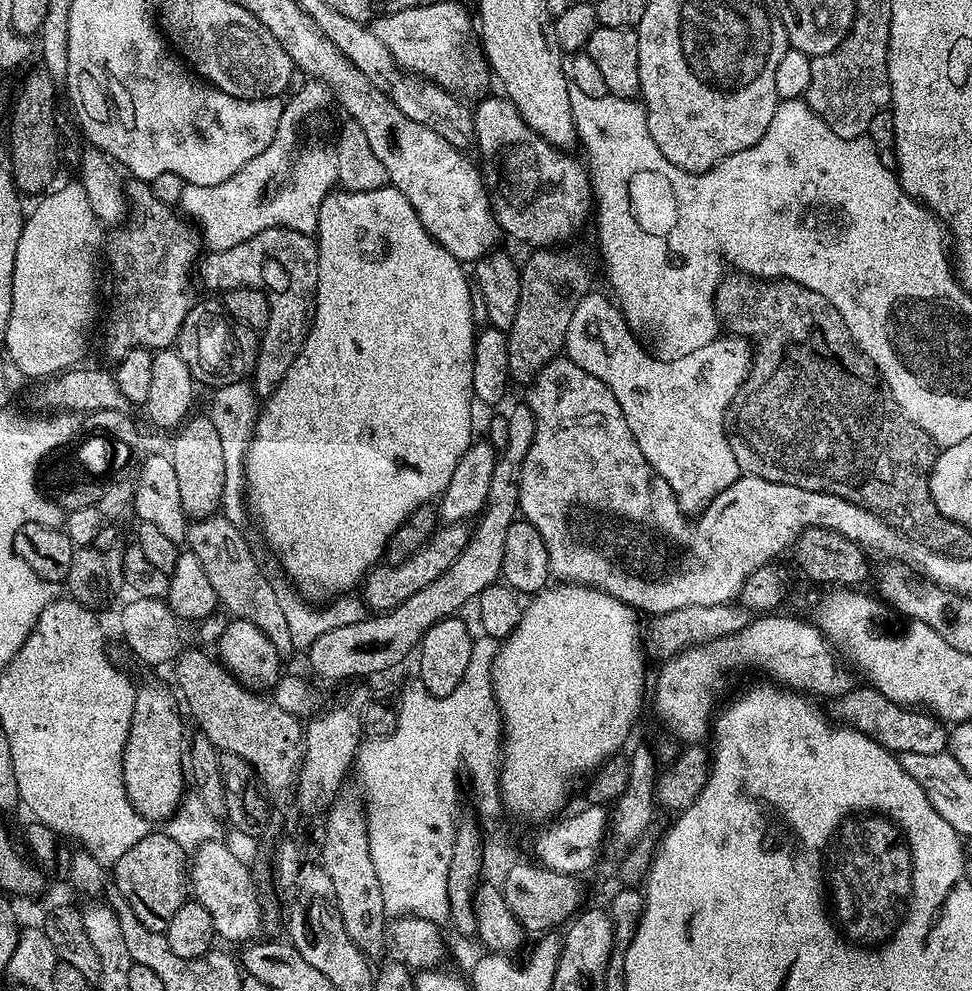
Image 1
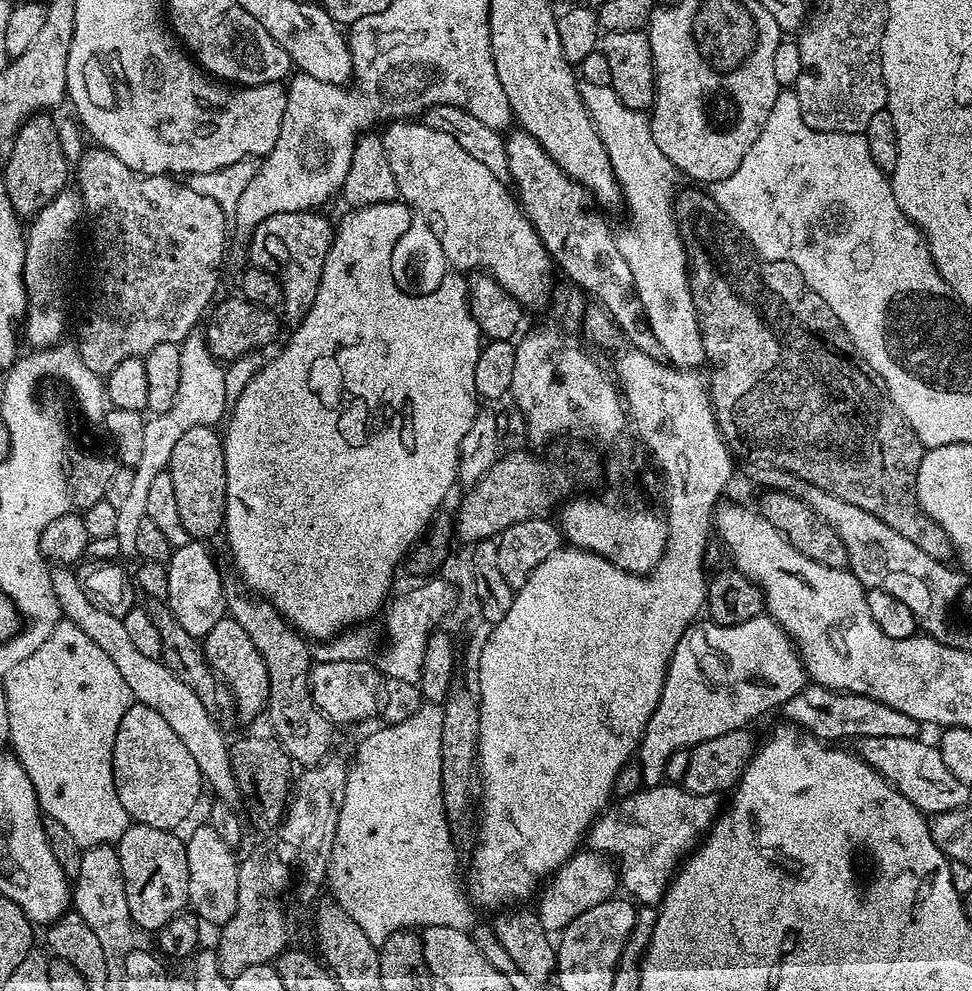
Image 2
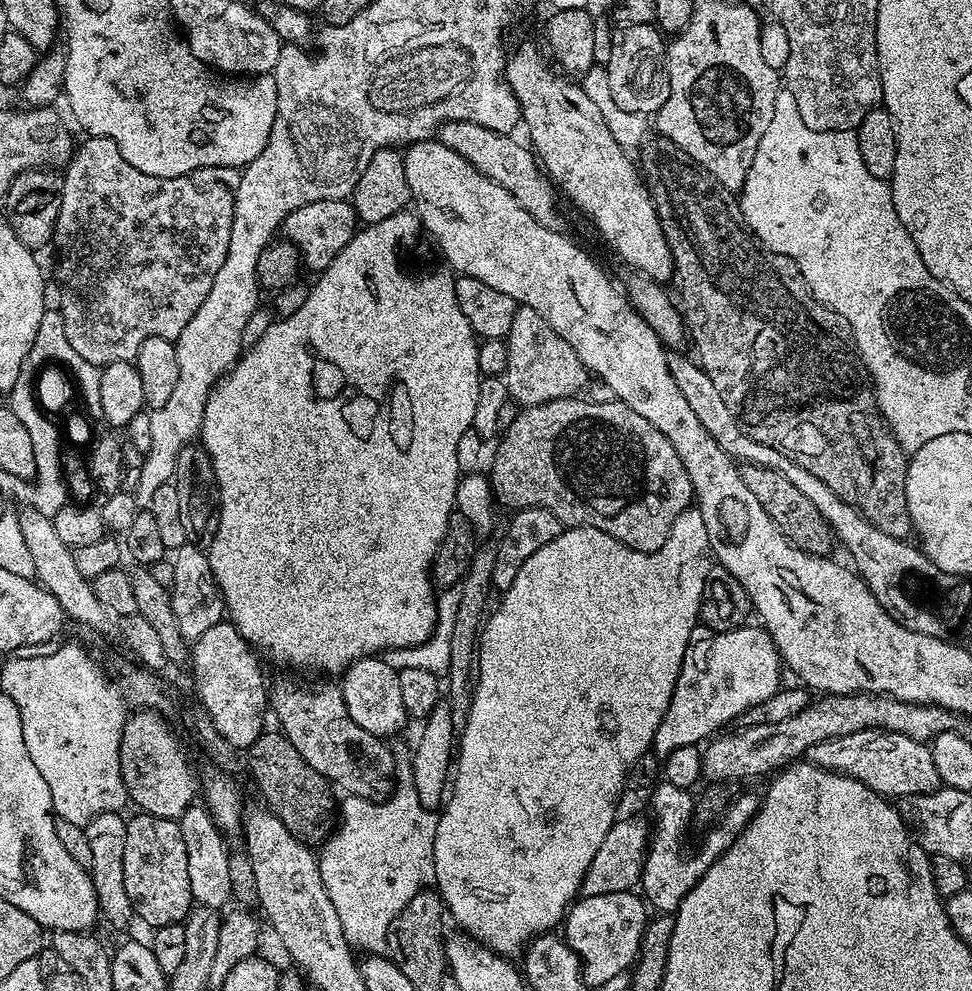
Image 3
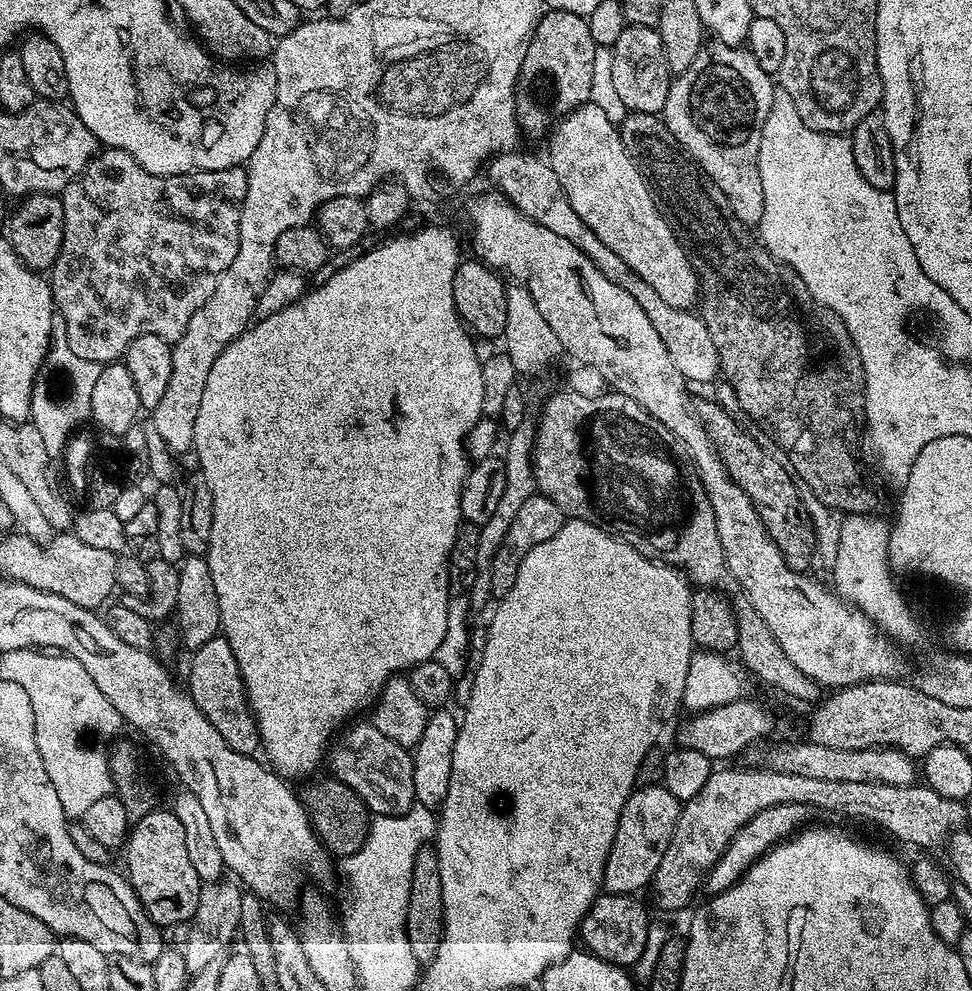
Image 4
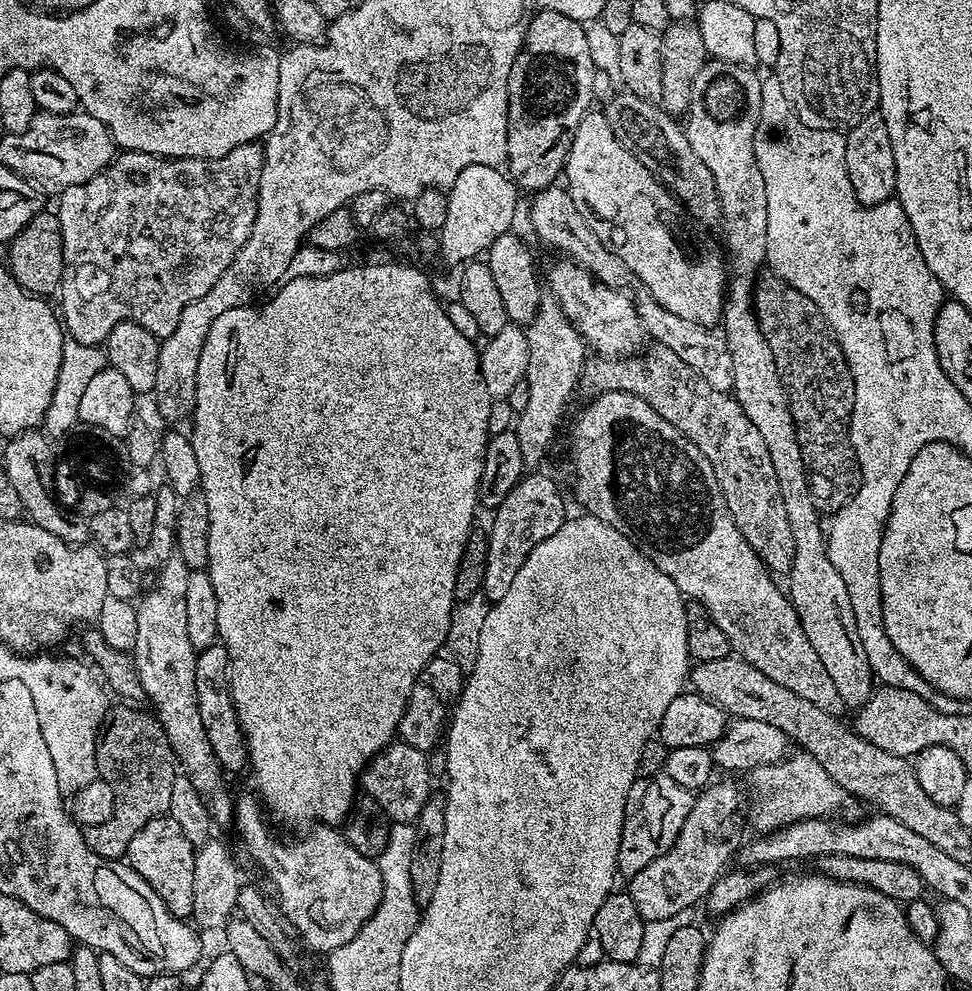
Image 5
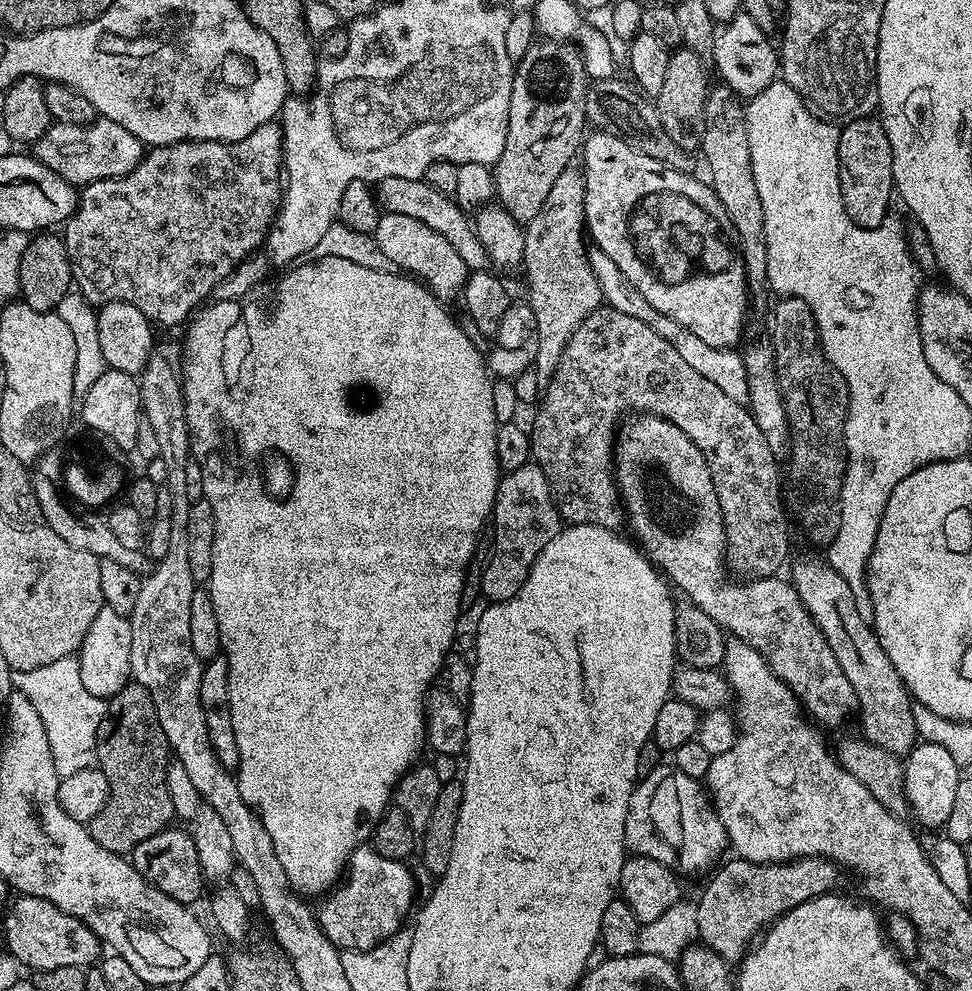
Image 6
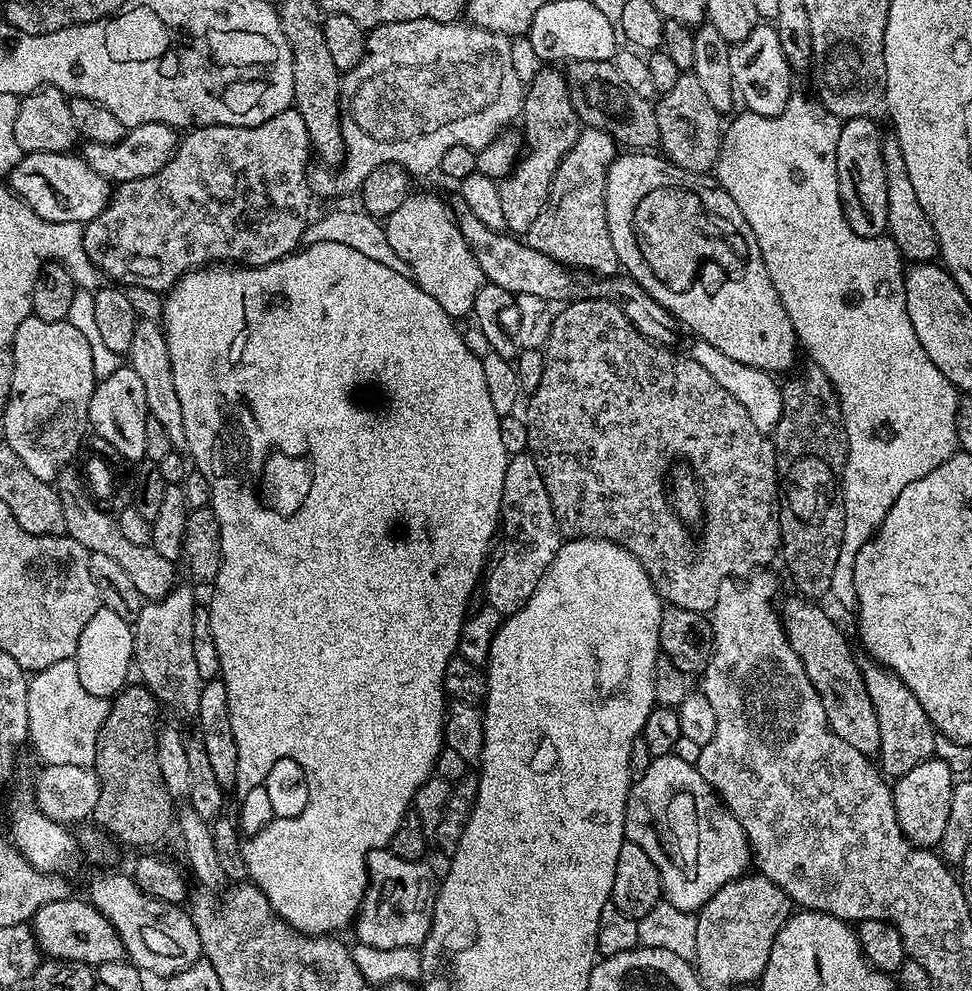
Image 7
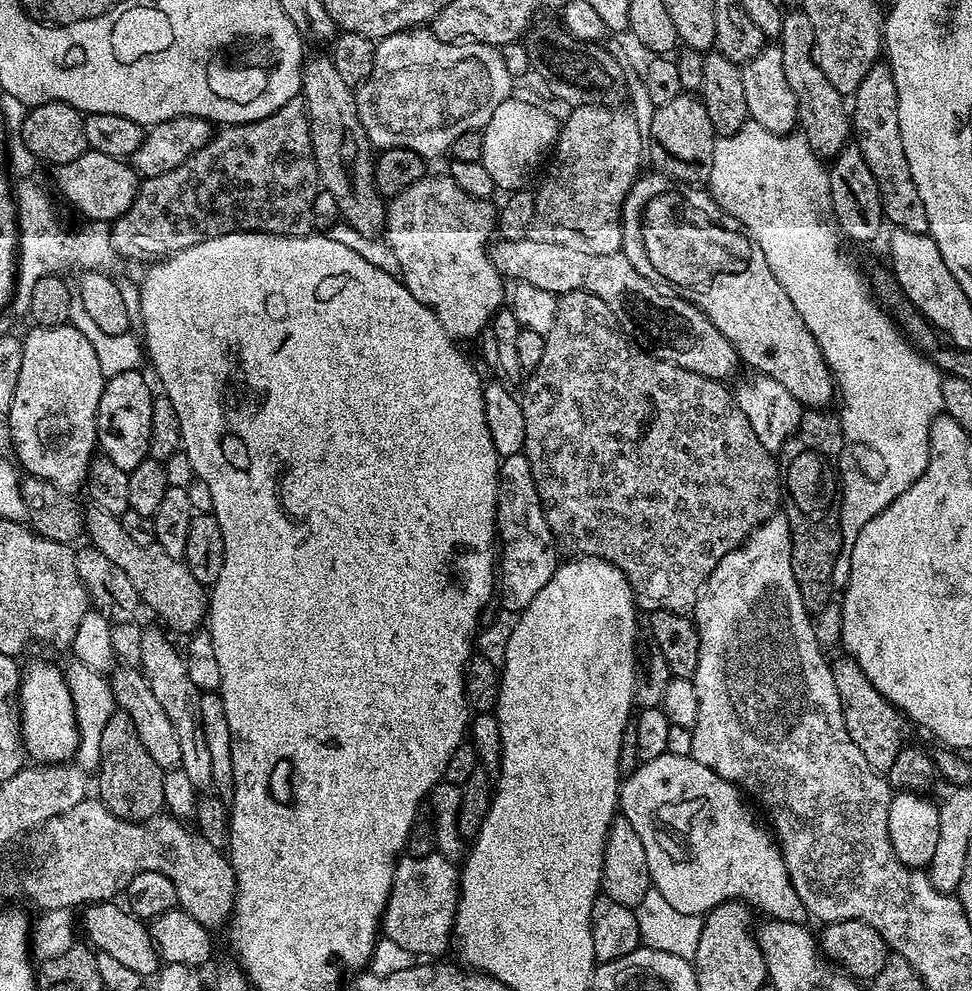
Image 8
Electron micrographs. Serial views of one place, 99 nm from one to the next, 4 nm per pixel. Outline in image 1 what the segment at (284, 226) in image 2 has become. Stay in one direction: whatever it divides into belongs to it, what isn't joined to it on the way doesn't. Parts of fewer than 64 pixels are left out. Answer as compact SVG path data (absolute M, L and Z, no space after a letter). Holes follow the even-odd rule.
M267 228L238 246L230 246L230 250L209 251L199 261L198 280L208 288L217 288L220 294L235 288L256 288L266 294L270 302L270 322L266 322L259 333L260 349L250 383L257 397L271 396L282 378L286 378L286 370L290 370L294 358L298 358L308 331L312 329L318 286L318 246L315 239L293 228Z

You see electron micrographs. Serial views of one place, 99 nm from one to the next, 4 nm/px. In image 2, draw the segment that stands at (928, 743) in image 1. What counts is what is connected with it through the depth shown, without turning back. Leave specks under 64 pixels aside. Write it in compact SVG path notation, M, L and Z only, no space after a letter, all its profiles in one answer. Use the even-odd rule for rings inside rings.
M807 683L804 689L782 709L783 719L787 723L811 732L817 740L825 742L856 742L862 738L910 738L916 736L918 722L910 718L910 714L902 714L902 710L894 710L894 706L886 706L874 698L866 698L853 692L836 692L832 688L824 688L820 684Z

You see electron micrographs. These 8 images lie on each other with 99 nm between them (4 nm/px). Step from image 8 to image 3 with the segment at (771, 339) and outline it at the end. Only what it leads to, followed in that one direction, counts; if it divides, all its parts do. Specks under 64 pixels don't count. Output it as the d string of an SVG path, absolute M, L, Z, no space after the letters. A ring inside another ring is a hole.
M524 44L507 57L504 65L504 77L520 103L522 124L528 127L527 139L536 159L553 185L568 195L569 202L600 231L601 238L628 263L631 271L657 282L671 281L672 251L633 157L631 160L631 155L614 142L602 110L586 98L583 87L572 81L575 79L561 75L541 52L532 44Z

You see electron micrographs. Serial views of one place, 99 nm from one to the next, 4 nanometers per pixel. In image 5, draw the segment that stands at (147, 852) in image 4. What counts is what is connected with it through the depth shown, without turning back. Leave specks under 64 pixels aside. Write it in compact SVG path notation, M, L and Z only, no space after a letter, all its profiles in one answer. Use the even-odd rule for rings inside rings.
M165 814L146 822L146 826L134 834L126 860L175 916L188 918L193 915L196 848L190 838L186 838L186 830L182 830L172 816Z

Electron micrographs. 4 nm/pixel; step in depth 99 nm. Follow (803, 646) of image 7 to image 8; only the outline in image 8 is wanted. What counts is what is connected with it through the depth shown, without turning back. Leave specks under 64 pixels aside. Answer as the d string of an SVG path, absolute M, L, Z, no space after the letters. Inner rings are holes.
M841 655L841 660L831 661L834 686L838 690L838 698L842 706L842 718L846 722L846 734L854 738L854 746L862 750L866 762L877 772L887 773L890 766L894 766L894 758L898 758L901 748L905 747L904 724L906 717L904 713L895 708L891 702L866 678L864 671L854 662L851 656Z

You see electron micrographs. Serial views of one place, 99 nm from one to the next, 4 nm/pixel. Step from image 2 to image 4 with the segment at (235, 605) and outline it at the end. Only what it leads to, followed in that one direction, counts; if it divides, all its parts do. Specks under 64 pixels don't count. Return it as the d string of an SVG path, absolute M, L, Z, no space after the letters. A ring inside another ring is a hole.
M352 722L343 729L342 735L331 745L331 775L342 780L376 816L405 815L418 804L414 782L413 753L409 749L386 738L372 722Z

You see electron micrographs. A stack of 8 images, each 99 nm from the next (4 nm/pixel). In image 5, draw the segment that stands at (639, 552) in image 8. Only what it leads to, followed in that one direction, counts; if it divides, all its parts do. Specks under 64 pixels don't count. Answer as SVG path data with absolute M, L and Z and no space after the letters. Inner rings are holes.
M653 343L651 347L652 349L648 353L645 351L643 354L633 355L631 358L596 358L593 364L591 361L583 369L583 379L586 384L588 380L589 386L593 388L593 393L596 394L602 392L629 392L635 396L640 396L655 412L662 414L662 418L666 418L666 422L670 422L670 426L674 426L686 438L690 438L690 442L694 442L698 446L698 450L702 450L702 454L706 454L706 458L714 470L714 478L722 490L722 498L726 498L726 506L730 510L738 530L742 530L742 538L746 538L746 542L755 550L756 557L760 560L761 565L769 573L777 574L776 572L780 572L780 574L786 574L790 570L790 566L794 566L794 534L790 534L790 522L786 518L786 502L782 502L782 490L778 490L778 474L774 474L774 465L770 462L770 453L766 450L766 442L762 438L762 434L758 434L758 430L754 427L754 422L750 422L750 418L746 418L746 414L742 410L742 406L738 406L735 396L727 392L714 390L714 386L710 386L710 382L706 382L706 378L694 374L694 370L690 370L690 366L686 366L686 362L682 362L682 358L678 358L678 354L674 354L674 350L666 350L666 346L657 343Z

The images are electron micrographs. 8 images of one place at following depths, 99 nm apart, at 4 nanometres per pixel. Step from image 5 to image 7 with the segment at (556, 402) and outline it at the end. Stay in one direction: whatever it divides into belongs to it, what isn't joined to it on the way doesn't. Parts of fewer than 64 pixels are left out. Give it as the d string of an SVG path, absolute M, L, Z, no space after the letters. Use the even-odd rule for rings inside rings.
M585 127L580 137L570 146L560 160L556 173L548 187L548 201L534 221L534 226L526 233L526 243L534 250L554 258L560 264L566 264L573 270L587 270L601 277L611 276L621 271L618 254L614 254L614 242L610 242L610 230L606 226L604 209L604 191L608 168L618 155L617 140L603 128Z

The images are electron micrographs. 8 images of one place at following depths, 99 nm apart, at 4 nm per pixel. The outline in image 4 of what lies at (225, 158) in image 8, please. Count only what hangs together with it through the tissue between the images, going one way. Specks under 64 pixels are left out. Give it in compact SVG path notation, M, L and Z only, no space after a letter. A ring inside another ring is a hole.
M104 148L97 151L84 171L71 180L64 188L64 237L62 250L50 269L50 283L55 311L64 319L63 339L68 341L70 350L78 354L78 358L86 358L98 365L119 361L124 351L142 334L158 334L158 338L174 342L186 334L186 326L190 326L190 318L194 318L194 310L198 310L214 294L214 286L218 286L218 278L234 262L234 254L238 254L240 245L240 203L246 198L248 174L243 167L227 168L217 172L187 172L177 176L155 176L146 171L142 165L126 150Z

